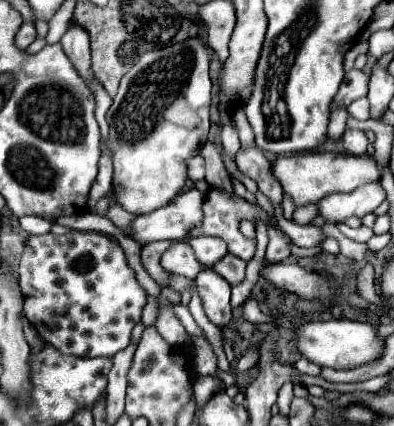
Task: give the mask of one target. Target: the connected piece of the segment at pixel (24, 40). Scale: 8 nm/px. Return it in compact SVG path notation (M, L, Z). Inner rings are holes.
M24 22L16 34L16 46L20 46L22 50L28 48L36 38L36 28L32 22Z

